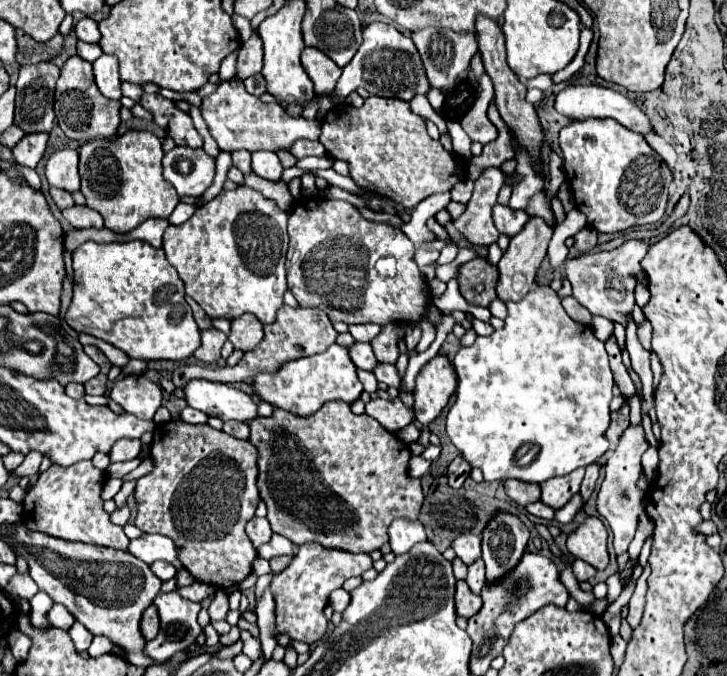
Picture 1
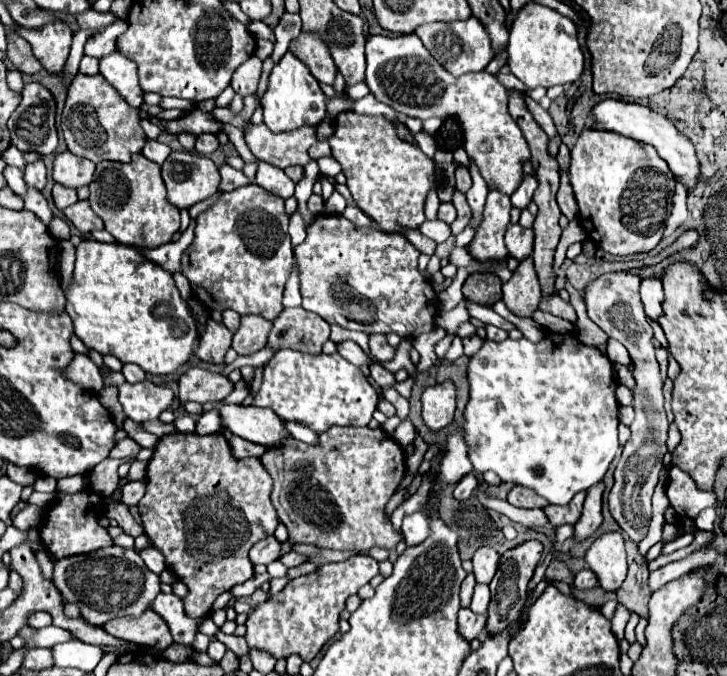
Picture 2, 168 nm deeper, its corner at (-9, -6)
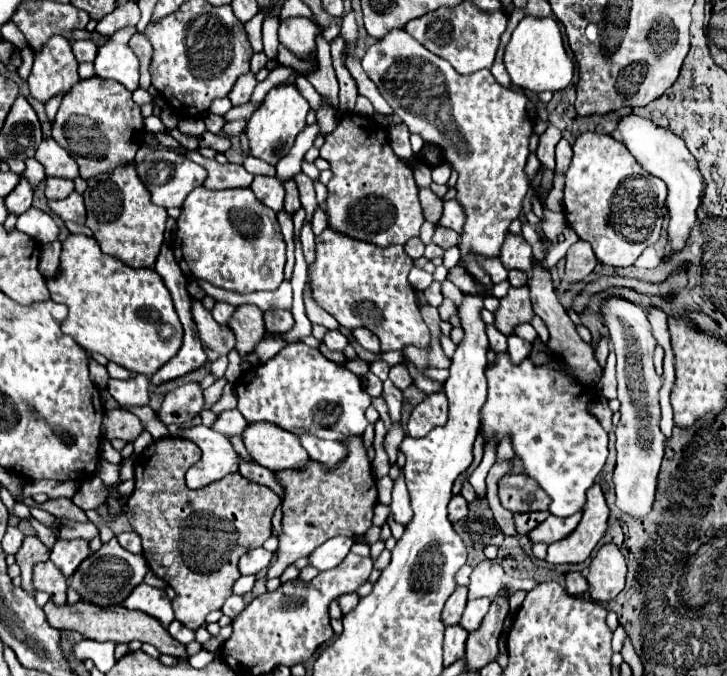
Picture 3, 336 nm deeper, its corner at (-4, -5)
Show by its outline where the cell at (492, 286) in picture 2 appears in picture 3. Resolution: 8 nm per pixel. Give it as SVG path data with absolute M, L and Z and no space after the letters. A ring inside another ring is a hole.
M454 267L448 271L448 279L464 293L472 293L476 291L476 281L472 281L472 277L462 269L462 267Z

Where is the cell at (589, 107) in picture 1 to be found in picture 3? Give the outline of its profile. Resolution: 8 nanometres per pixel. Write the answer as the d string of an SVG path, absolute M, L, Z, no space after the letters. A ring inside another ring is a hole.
M636 115L622 117L618 123L618 133L620 133L622 141L626 143L628 151L642 165L642 169L646 169L650 175L662 179L668 187L666 209L670 213L670 225L668 225L670 251L666 251L666 257L670 257L672 253L678 253L684 249L684 245L690 239L690 231L696 225L696 209L704 195L702 173L698 171L698 165L696 165L694 157L690 155L690 151L686 149L684 141L680 141L680 137L676 137L672 131L656 127L648 119L642 119Z

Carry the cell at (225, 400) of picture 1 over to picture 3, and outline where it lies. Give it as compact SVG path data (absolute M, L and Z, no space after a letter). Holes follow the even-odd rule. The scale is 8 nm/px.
M264 421L246 427L244 445L252 459L272 473L286 469L302 471L310 459L296 435L284 433L282 429L276 429L276 425Z

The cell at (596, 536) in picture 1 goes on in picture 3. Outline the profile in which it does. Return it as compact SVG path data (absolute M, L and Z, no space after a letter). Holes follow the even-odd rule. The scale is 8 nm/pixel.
M614 543L602 545L588 571L590 597L594 601L612 601L626 581L626 559Z

